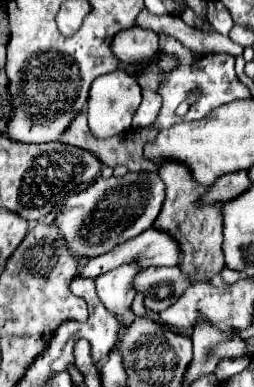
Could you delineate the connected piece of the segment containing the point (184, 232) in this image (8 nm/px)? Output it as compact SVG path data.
M174 161L164 163L164 167L158 169L158 175L166 185L166 199L154 227L160 231L168 231L168 235L172 235L180 243L182 253L182 259L178 263L180 271L184 271L192 279L192 283L208 283L214 275L218 275L224 269L222 215L220 215L222 203L198 207L196 201L200 195L204 195L208 187L194 183L190 171L180 163Z

